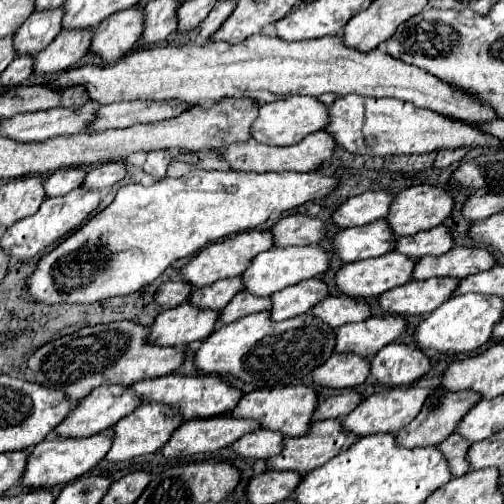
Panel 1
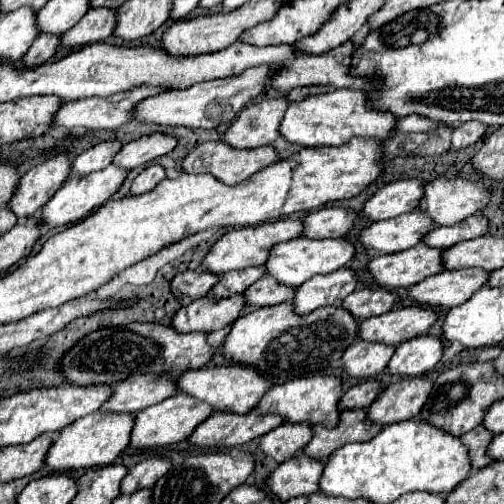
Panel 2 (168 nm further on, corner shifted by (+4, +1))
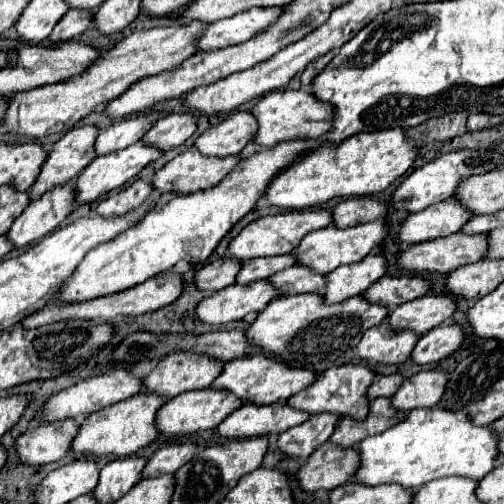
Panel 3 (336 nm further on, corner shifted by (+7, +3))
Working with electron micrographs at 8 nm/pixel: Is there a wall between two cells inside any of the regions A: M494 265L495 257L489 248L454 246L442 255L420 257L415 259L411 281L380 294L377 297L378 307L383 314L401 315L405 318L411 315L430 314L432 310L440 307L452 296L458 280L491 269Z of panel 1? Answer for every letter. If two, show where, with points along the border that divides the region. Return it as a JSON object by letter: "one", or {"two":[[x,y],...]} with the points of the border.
{"A":{"two":[[458,279],[450,276],[434,276],[422,280],[411,280]]}}

